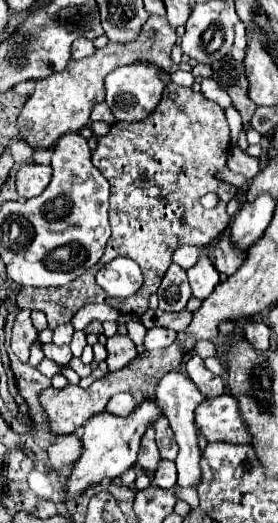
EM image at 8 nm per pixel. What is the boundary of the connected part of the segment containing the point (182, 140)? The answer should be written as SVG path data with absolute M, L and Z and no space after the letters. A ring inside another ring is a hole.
M169 84L163 90L163 98L153 114L141 122L119 122L113 124L107 136L101 136L97 140L97 148L91 152L91 162L99 172L107 178L111 186L111 200L109 200L109 222L113 228L113 234L107 242L107 250L99 262L99 266L93 266L93 270L87 270L81 278L69 282L69 286L57 286L49 290L33 290L33 288L21 288L17 294L17 306L25 310L41 310L47 316L49 328L57 328L61 324L67 324L73 314L85 306L85 304L107 304L117 308L123 314L143 314L149 306L149 296L157 292L157 286L161 284L161 278L165 276L165 270L171 266L171 256L175 248L183 244L197 244L199 248L205 248L215 238L223 234L223 230L229 226L229 214L225 212L227 202L237 194L237 188L217 180L217 172L225 166L229 154L229 126L225 120L225 112L219 104L207 100L201 92L193 92L191 88L183 88L177 84ZM215 192L219 196L219 204L213 210L205 210L199 200L203 194ZM115 256L127 256L133 258L143 274L143 286L137 294L131 298L97 298L95 290L95 272L107 264L107 260Z

